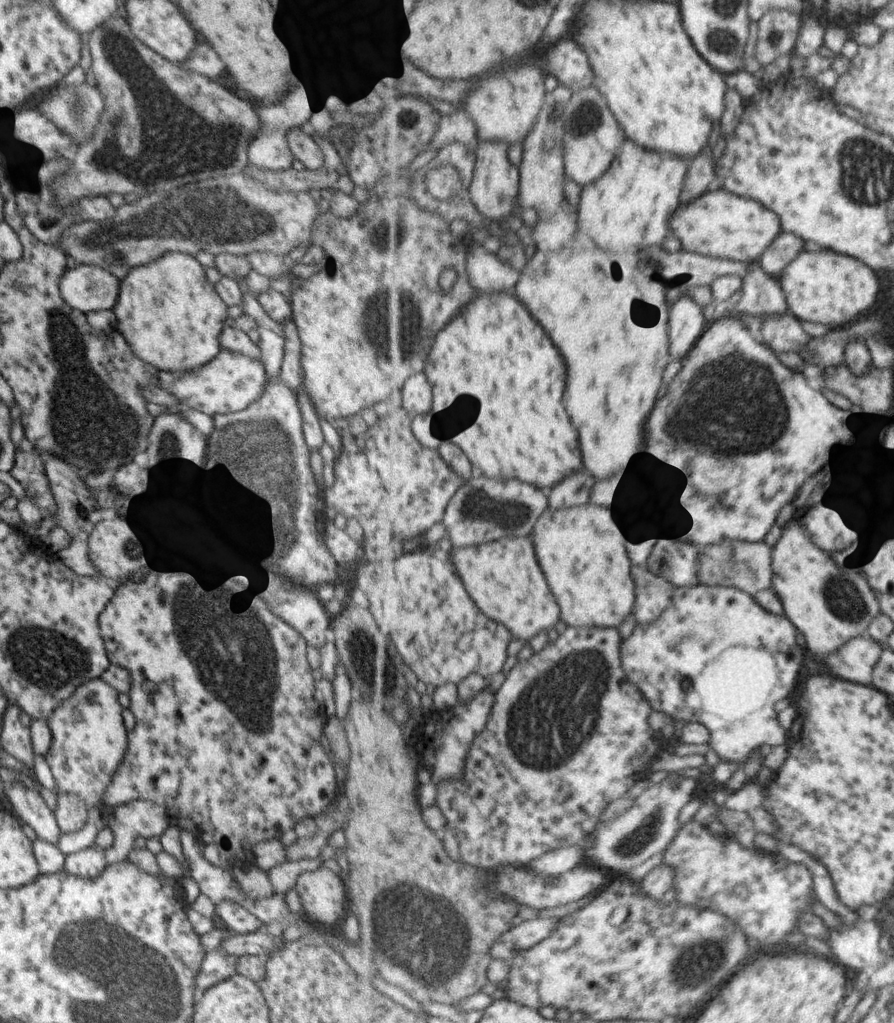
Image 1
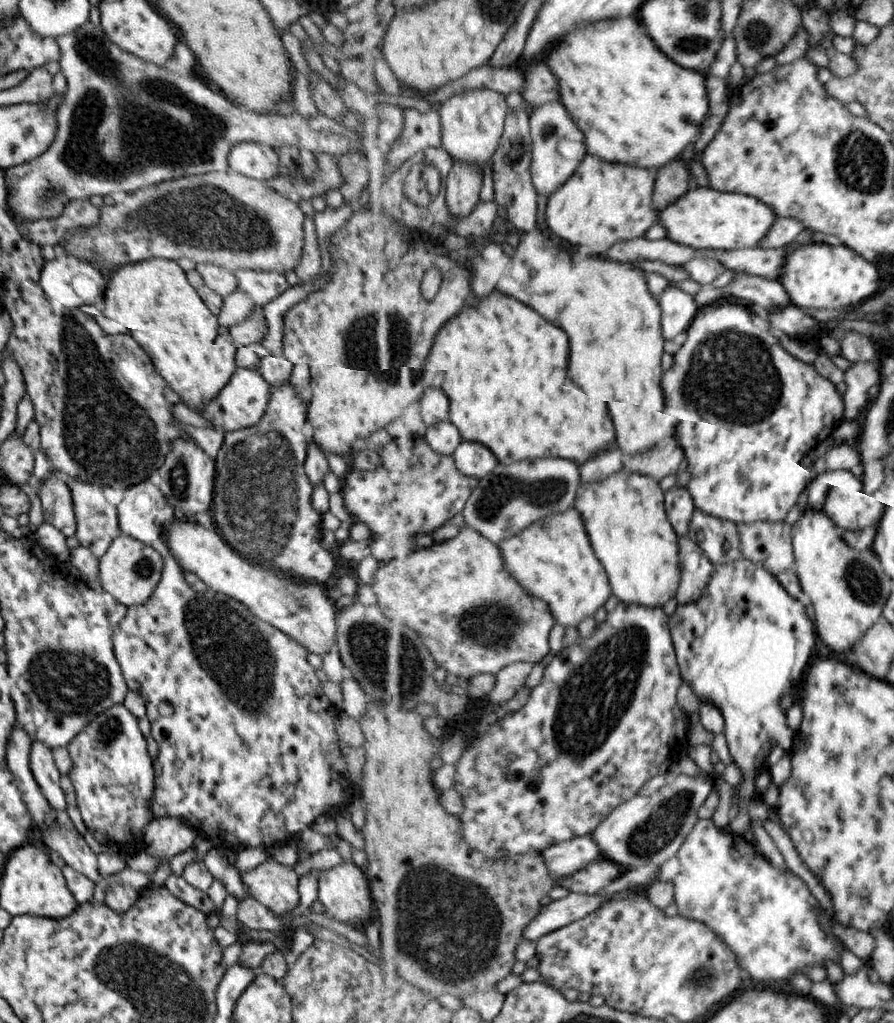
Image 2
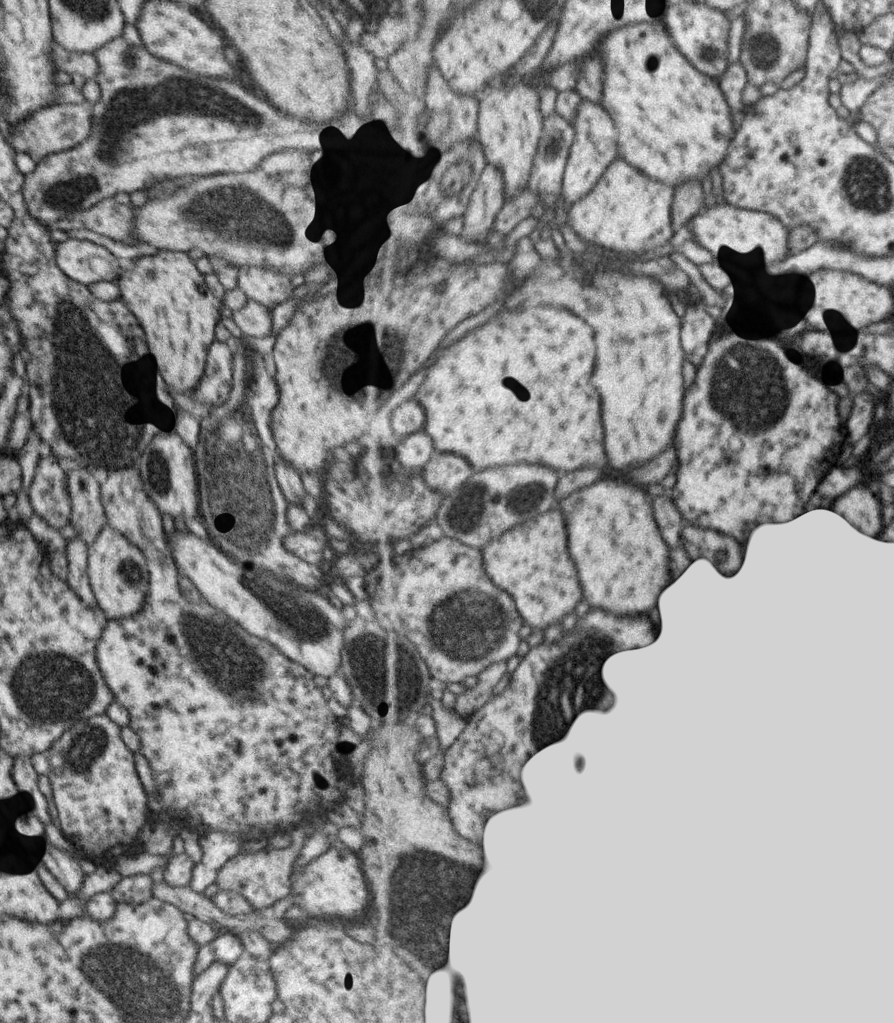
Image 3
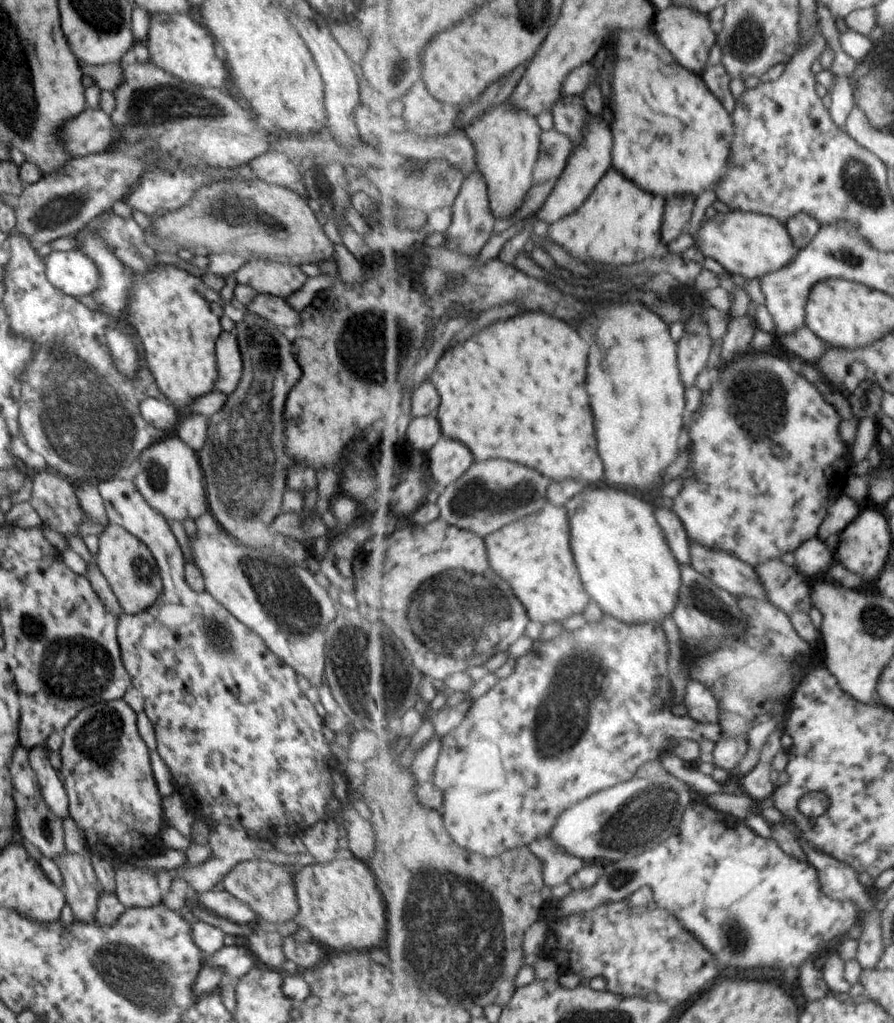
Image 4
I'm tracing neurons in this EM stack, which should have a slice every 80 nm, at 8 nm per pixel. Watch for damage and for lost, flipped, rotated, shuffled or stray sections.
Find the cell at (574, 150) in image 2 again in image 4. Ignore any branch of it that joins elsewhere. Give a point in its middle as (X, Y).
(587, 166)

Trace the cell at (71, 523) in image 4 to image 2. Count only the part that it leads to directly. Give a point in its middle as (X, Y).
(57, 511)

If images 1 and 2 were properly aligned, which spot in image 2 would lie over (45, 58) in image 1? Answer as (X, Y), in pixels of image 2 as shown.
(12, 56)

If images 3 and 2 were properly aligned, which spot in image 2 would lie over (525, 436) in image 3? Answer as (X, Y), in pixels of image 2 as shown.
(539, 434)

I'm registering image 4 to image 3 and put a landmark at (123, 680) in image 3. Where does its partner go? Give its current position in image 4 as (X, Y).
(140, 664)

